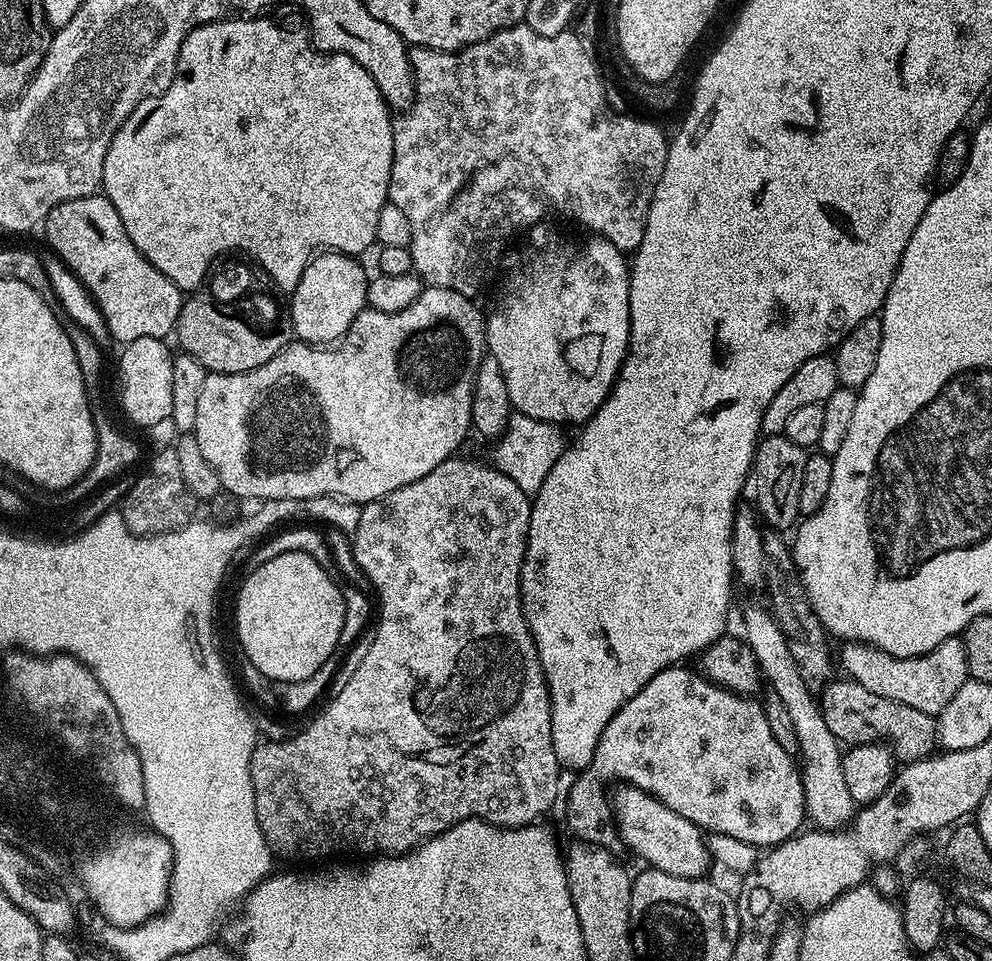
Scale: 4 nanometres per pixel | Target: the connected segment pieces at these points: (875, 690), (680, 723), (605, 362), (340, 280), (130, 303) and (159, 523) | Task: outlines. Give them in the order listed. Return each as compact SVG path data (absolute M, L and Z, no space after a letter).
M951 636L925 656L896 658L871 644L848 642L838 656L838 664L845 668L847 675L856 680L870 694L882 694L882 698L890 698L894 702L902 702L902 706L914 706L914 710L922 710L927 716L937 717L948 702L968 679L968 658L964 642L960 636Z
M673 666L662 670L658 674L654 674L654 678L650 678L650 682L646 682L646 686L642 690L638 690L638 694L634 694L634 698L630 698L630 702L626 702L626 706L622 706L616 711L614 718L610 718L610 722L602 730L602 734L598 738L598 746L594 750L594 758L588 763L588 767L577 775L580 777L569 788L567 785L566 796L568 792L568 801L564 804L564 816L568 819L568 828L576 835L573 837L577 841L585 844L595 844L607 849L613 847L612 843L617 843L617 829L609 823L610 800L606 792L604 796L604 783L612 779L620 780L616 782L623 782L624 784L633 784L638 790L650 793L651 796L655 796L656 799L661 800L666 806L670 806L670 810L682 814L682 818L697 824L701 830L707 830L709 833L730 835L732 838L738 838L742 842L755 845L760 850L767 850L781 844L784 840L789 840L791 836L797 835L805 827L804 781L801 769L798 767L794 756L778 746L778 738L774 738L774 733L770 730L770 722L766 722L766 714L763 707L759 703L755 704L752 701L755 699L738 692L732 692L728 688L722 687L721 684L715 684L714 681L709 680L707 676L699 671L693 670L691 672L690 669L684 667L688 666Z
M545 226L527 233L528 249L517 268L508 272L508 281L484 321L487 351L498 358L502 378L513 409L521 416L551 424L583 425L610 394L628 353L630 338L630 271L625 253L608 240L593 235L585 244L571 244Z
M331 250L321 251L309 260L302 270L302 278L298 278L298 286L290 294L290 315L292 331L297 341L313 346L332 346L341 336L345 336L358 314L363 312L368 303L369 273L364 273L361 261L344 252Z
M97 194L86 198L74 198L70 202L62 202L50 210L44 219L42 231L48 235L48 244L53 253L59 256L61 262L84 284L96 301L104 321L108 327L109 337L117 340L120 346L134 342L138 338L154 338L164 340L173 335L176 319L180 313L182 293L162 270L158 270L130 242L130 234L126 234L126 226L122 226L122 218L118 218L118 210L108 200L107 196Z
M173 445L158 451L150 462L148 472L140 477L127 492L120 513L124 527L134 536L157 536L185 528L193 521L196 497L192 496L182 482L182 469Z

